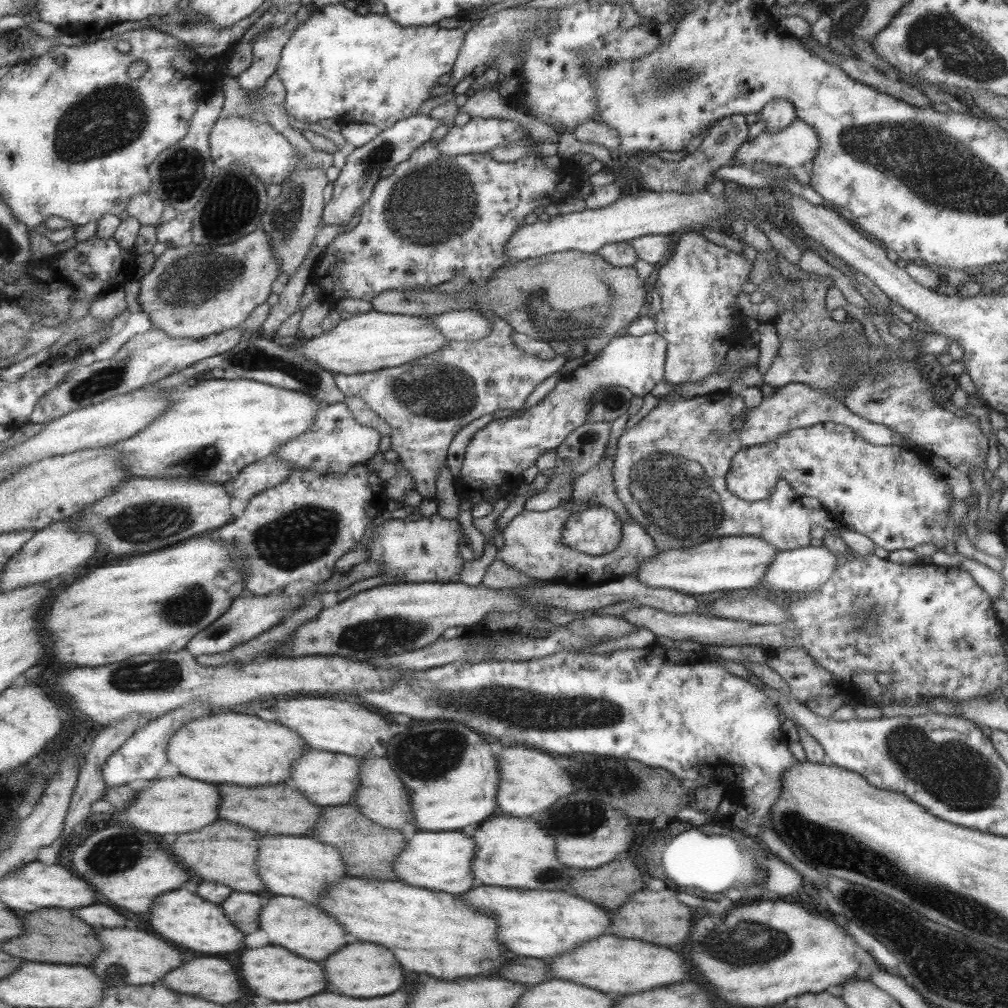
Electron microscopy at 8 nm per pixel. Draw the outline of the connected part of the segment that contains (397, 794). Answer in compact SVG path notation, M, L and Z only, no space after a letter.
M390 758L364 759L364 767L362 767L362 790L358 793L355 804L358 805L366 816L384 827L390 827L402 830L404 826L412 824L419 831L418 820L414 814L414 800L412 800L412 792L408 792L404 780L394 768Z

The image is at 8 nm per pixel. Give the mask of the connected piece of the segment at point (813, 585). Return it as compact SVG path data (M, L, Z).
M824 545L780 551L774 557L774 562L766 569L763 582L766 582L766 586L776 593L782 592L790 596L807 595L817 591L822 584L826 583L836 567L838 563L835 554Z

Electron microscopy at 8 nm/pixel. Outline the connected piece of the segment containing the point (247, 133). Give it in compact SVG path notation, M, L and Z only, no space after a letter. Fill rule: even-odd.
M222 117L212 131L211 144L218 168L230 165L252 167L254 173L268 186L286 183L294 175L294 167L300 161L300 151L272 123L262 118Z

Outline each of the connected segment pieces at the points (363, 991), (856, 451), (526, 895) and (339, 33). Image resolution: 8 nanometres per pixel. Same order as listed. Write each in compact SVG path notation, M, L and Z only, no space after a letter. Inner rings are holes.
M356 942L342 948L342 952L338 952L326 962L326 976L330 976L332 988L346 996L366 996L366 998L388 996L398 992L406 984L406 970L402 978L402 964L398 962L396 954L382 944L370 942Z
M826 421L812 424L812 426L808 428L794 428L794 430L786 432L786 434L782 434L782 436L780 436L778 440L774 440L774 442L766 442L766 444L763 445L746 447L738 451L734 457L732 457L730 471L726 474L726 483L727 490L732 495L738 496L738 498L746 501L754 502L756 500L762 500L762 498L768 498L770 494L772 495L772 492L774 493L774 486L777 486L780 480L786 480L786 483L790 484L796 495L803 499L817 501L819 506L831 512L833 518L839 522L840 526L870 537L875 547L884 548L888 552L893 552L894 550L900 549L912 550L918 545L932 543L942 550L948 542L952 542L956 545L960 531L954 526L954 520L951 518L951 503L954 498L952 497L949 485L942 479L942 474L938 474L938 471L940 470L936 470L936 466L934 466L932 462L922 460L922 458L916 454L916 451L913 451L908 446L880 446L870 444L870 442L866 442L862 436L858 436L852 428L844 426L843 424Z
M479 883L473 891L464 894L464 900L474 908L498 916L498 938L506 948L522 957L554 959L562 953L574 951L584 942L590 942L590 938L608 932L608 912L592 900L584 900L570 892L509 889Z
M343 4L324 5L313 16L300 24L284 49L278 74L288 89L287 109L296 119L320 122L334 118L340 123L374 123L382 131L420 113L426 100L434 98L434 87L440 78L452 74L467 42L466 30L412 26L404 27L387 13L360 14Z

